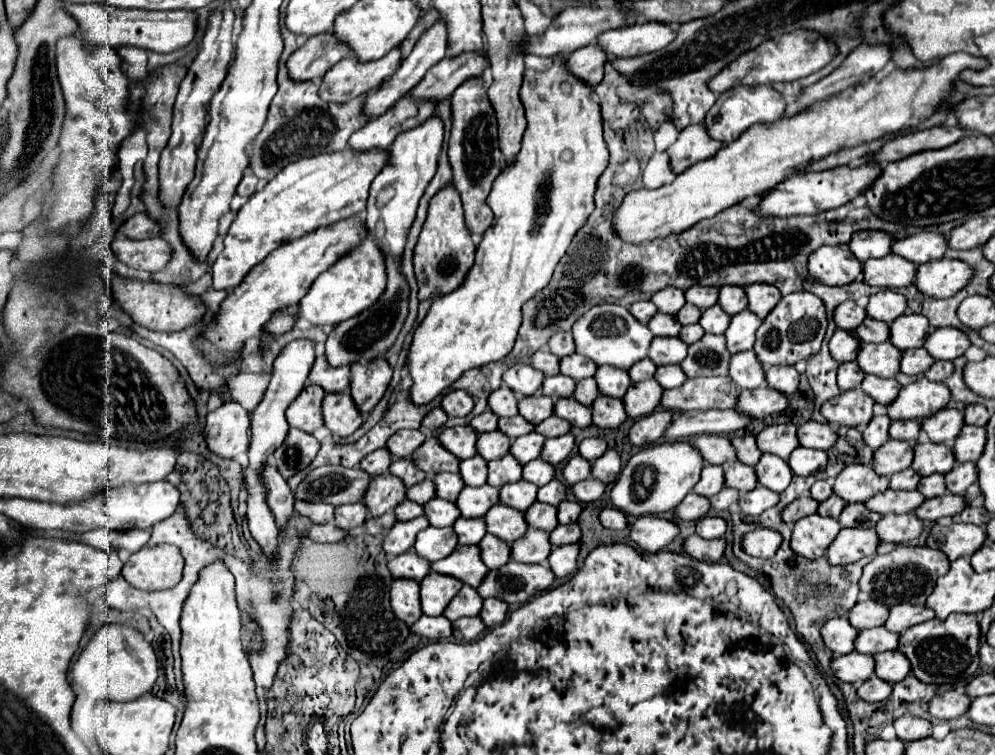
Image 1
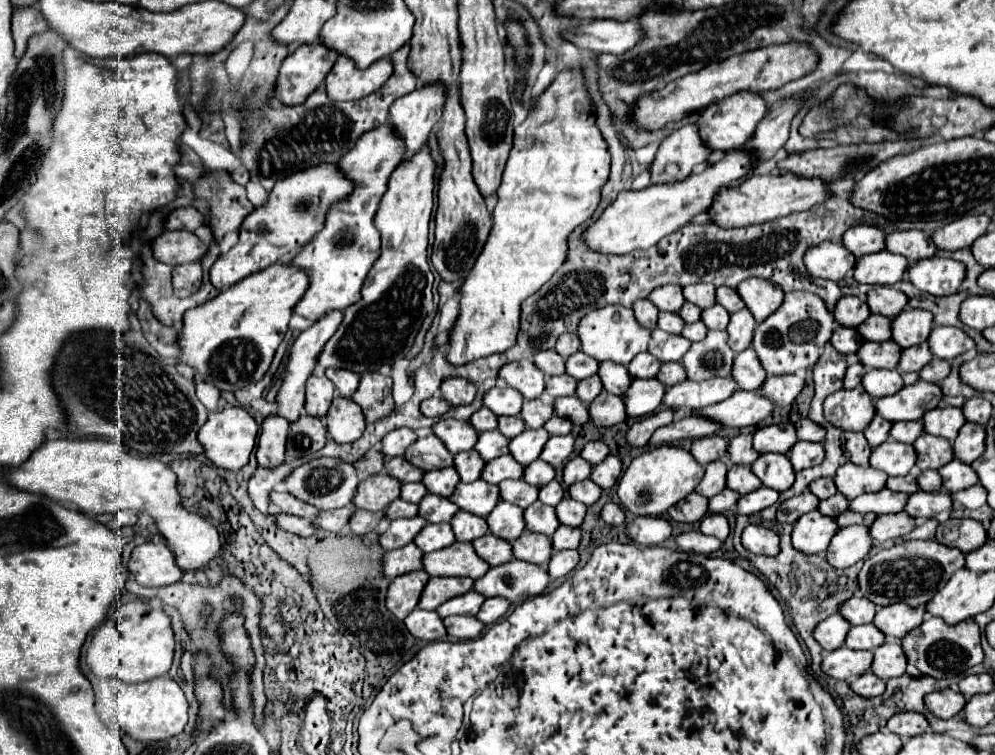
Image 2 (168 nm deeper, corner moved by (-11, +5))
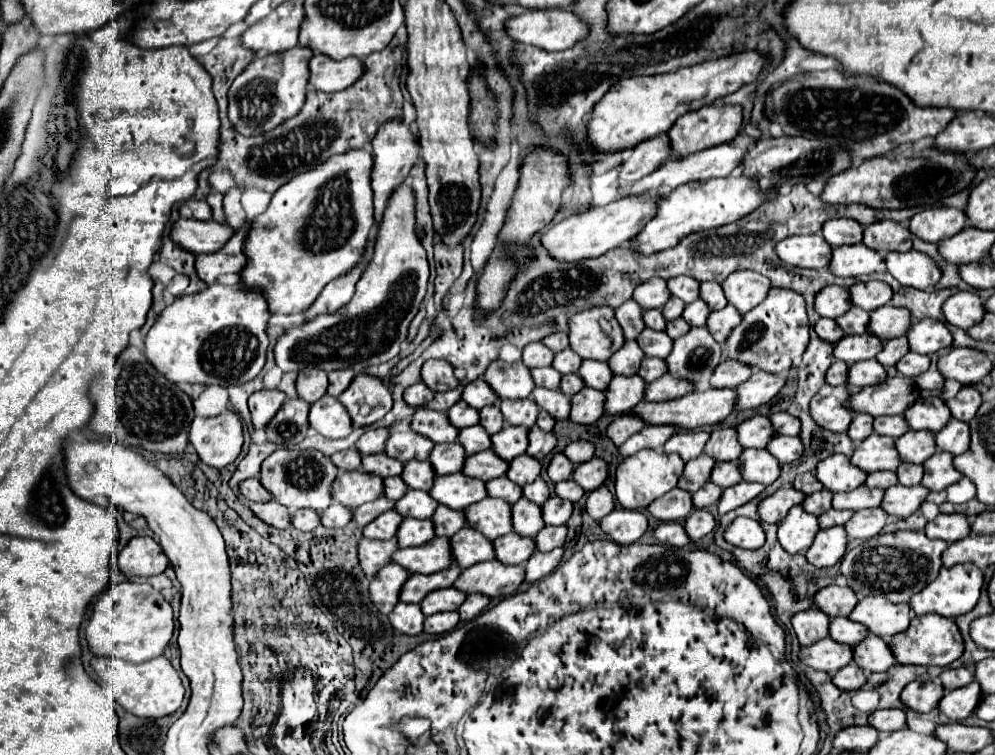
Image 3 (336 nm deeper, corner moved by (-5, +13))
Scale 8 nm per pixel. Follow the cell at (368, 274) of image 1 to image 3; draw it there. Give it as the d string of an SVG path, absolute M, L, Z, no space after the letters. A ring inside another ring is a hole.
M354 149L346 155L334 155L316 169L308 169L292 177L274 193L268 209L252 219L252 227L244 243L246 265L238 275L242 287L260 293L266 299L270 315L292 315L306 311L326 283L330 283L338 275L344 275L358 263L358 259L362 259L362 251L374 227L370 167L372 155L364 149Z

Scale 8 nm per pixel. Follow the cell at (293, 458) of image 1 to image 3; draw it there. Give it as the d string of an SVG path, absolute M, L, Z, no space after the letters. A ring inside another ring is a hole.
M286 399L264 429L268 441L278 447L298 445L308 431L308 409L310 405L304 399Z

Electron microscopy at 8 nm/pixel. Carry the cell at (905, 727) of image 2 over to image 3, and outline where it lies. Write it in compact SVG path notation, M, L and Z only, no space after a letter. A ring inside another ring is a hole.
M878 709L868 715L868 725L880 733L898 731L906 725L906 715L902 709Z

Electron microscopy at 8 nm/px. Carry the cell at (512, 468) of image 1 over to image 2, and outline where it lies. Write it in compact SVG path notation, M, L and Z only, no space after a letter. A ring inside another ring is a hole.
M512 455L488 461L482 471L482 479L494 485L498 485L504 479L522 479L522 475L524 475L524 465L520 465Z

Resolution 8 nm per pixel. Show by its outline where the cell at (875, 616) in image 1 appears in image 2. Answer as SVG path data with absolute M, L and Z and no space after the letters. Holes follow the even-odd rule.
M850 597L848 601L842 603L840 613L852 625L872 623L874 621L874 615L876 615L876 605L870 599L864 599L864 597Z

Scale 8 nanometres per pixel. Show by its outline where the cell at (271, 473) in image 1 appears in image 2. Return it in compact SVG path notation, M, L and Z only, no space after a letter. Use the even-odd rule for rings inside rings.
M278 415L266 417L262 425L262 433L258 437L256 459L258 467L262 469L276 469L286 461L286 435L288 435L288 421L280 419Z

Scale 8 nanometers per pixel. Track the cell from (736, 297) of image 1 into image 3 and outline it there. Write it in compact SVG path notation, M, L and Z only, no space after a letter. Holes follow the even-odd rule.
M700 283L700 299L706 301L706 305L716 311L716 309L722 309L726 307L726 297L724 297L724 291L718 283Z

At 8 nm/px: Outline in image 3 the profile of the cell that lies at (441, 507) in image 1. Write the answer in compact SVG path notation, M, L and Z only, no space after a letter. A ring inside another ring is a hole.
M406 491L402 499L396 501L394 511L402 517L414 517L414 519L430 519L438 503L430 499L426 491Z

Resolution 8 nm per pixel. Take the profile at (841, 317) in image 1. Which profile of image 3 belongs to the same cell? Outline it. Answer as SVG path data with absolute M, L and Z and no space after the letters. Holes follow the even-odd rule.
M828 285L822 291L816 293L816 301L814 301L814 311L820 317L832 317L838 319L840 315L844 315L848 309L852 307L850 303L850 293L844 287L838 285Z

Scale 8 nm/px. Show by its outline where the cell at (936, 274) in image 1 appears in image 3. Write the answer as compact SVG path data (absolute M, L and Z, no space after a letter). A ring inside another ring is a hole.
M918 251L886 253L884 263L888 273L898 279L898 283L914 289L932 289L942 277L938 265L928 255Z

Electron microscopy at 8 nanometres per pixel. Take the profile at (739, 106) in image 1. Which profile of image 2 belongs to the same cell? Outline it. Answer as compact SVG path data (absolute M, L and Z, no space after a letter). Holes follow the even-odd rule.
M740 91L736 95L730 95L728 99L722 99L720 103L712 103L712 107L706 107L700 111L700 119L696 125L700 127L700 137L710 149L720 149L720 151L730 151L738 149L744 143L748 143L754 137L754 131L758 123L766 117L768 113L768 103L762 95L752 93L752 91Z

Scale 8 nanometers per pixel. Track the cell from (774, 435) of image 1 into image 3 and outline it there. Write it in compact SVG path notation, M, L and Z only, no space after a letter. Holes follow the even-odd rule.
M756 415L740 423L736 427L736 433L738 433L738 443L742 447L754 447L754 449L764 449L770 435L774 435L774 431L770 429L768 417L762 417L762 415Z

